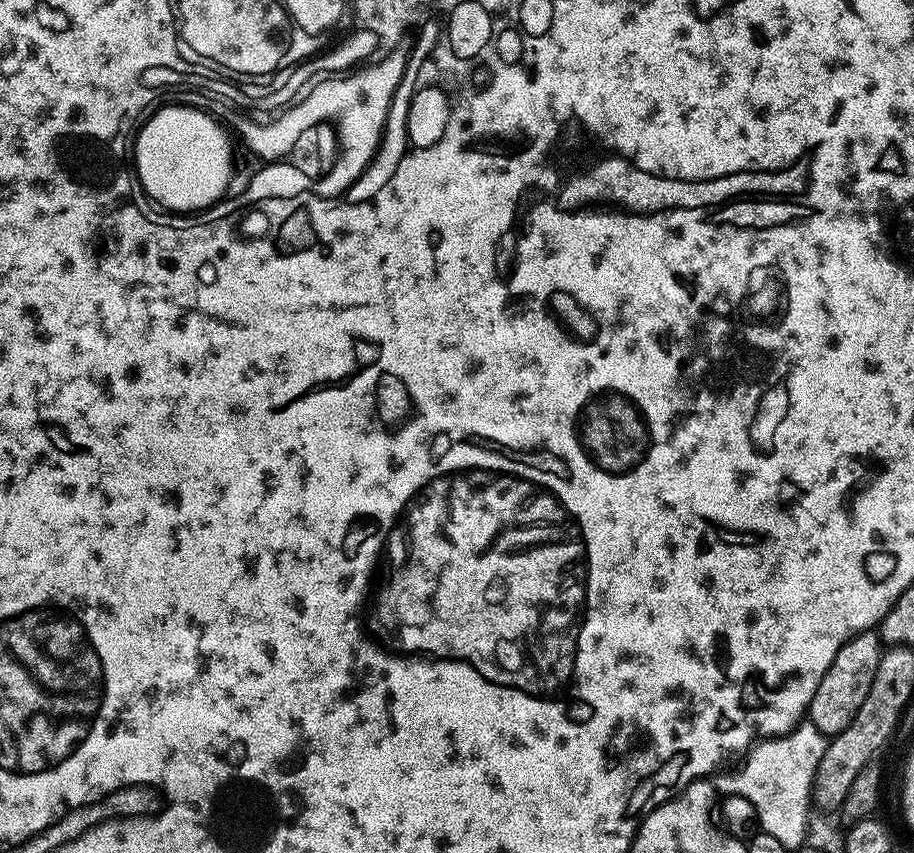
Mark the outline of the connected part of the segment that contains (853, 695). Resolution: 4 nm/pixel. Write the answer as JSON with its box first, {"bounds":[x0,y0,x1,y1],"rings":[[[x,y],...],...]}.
{"bounds":[806,630,882,738],"rings":[[[872,630],[848,640],[838,650],[830,670],[822,674],[822,682],[818,682],[818,690],[814,690],[814,698],[808,704],[806,713],[807,719],[825,738],[836,736],[850,726],[854,714],[858,714],[858,706],[862,706],[862,702],[866,702],[866,694],[870,694],[881,655],[882,642]]]}

